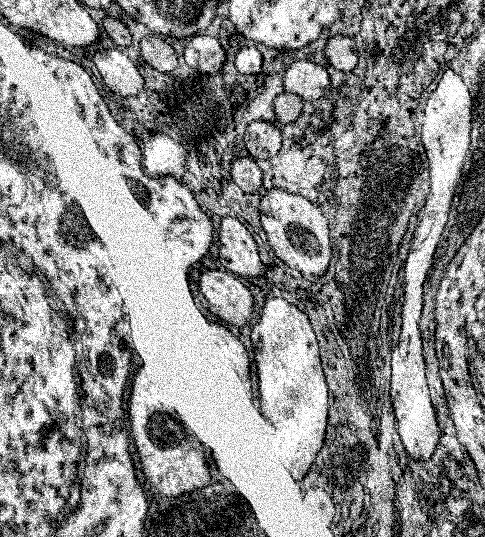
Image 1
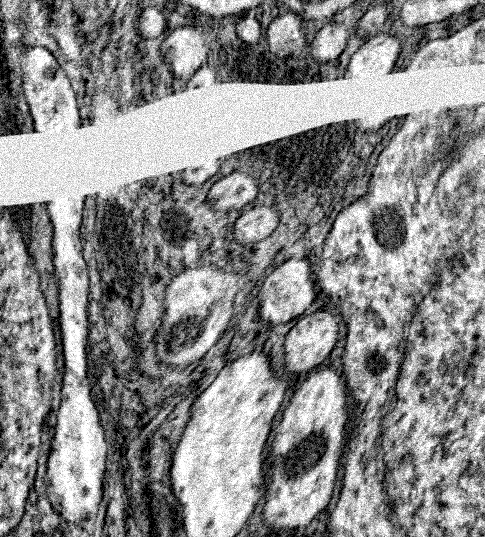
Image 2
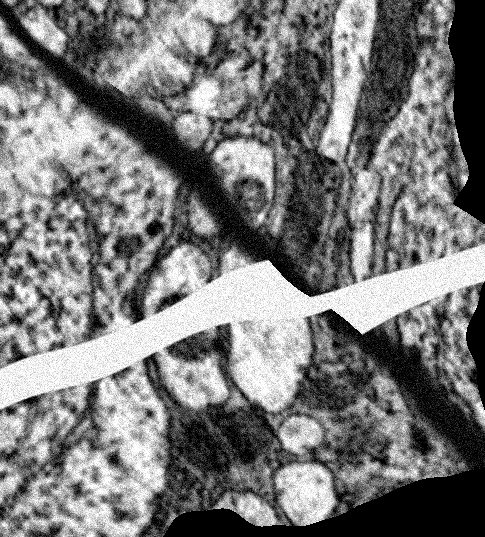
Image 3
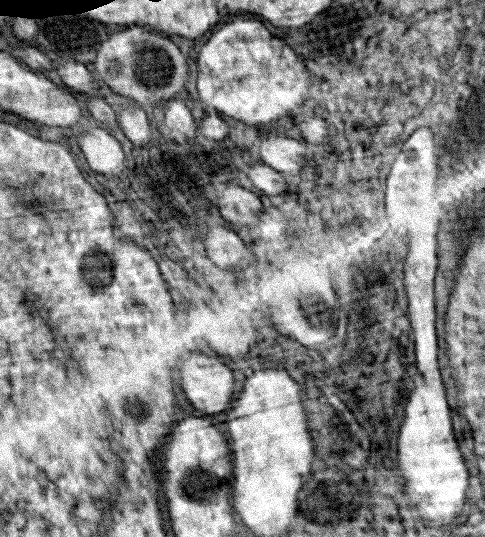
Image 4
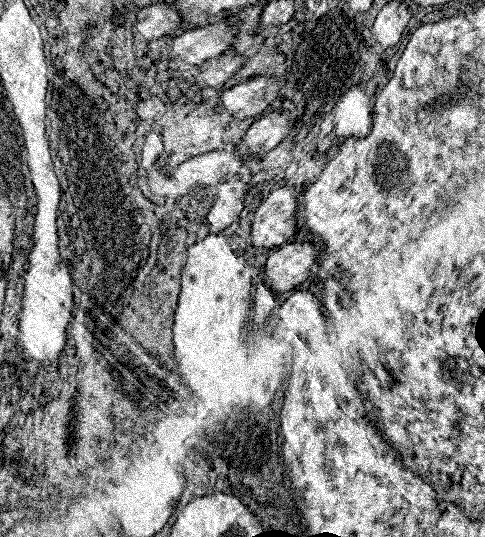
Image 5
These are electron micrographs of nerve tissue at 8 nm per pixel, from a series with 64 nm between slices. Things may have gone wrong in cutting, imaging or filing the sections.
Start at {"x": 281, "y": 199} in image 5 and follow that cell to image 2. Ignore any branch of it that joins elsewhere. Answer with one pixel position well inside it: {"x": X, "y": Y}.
{"x": 285, "y": 296}

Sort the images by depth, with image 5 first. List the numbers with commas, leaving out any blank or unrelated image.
5, 1, 3, 4, 2

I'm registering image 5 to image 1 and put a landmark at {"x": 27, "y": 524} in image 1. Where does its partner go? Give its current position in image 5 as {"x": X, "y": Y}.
{"x": 425, "y": 454}

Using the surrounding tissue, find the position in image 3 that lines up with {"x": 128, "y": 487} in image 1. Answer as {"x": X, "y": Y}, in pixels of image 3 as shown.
{"x": 143, "y": 396}

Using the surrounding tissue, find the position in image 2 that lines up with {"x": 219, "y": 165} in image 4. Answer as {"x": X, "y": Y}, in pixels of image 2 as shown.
{"x": 247, "y": 74}

